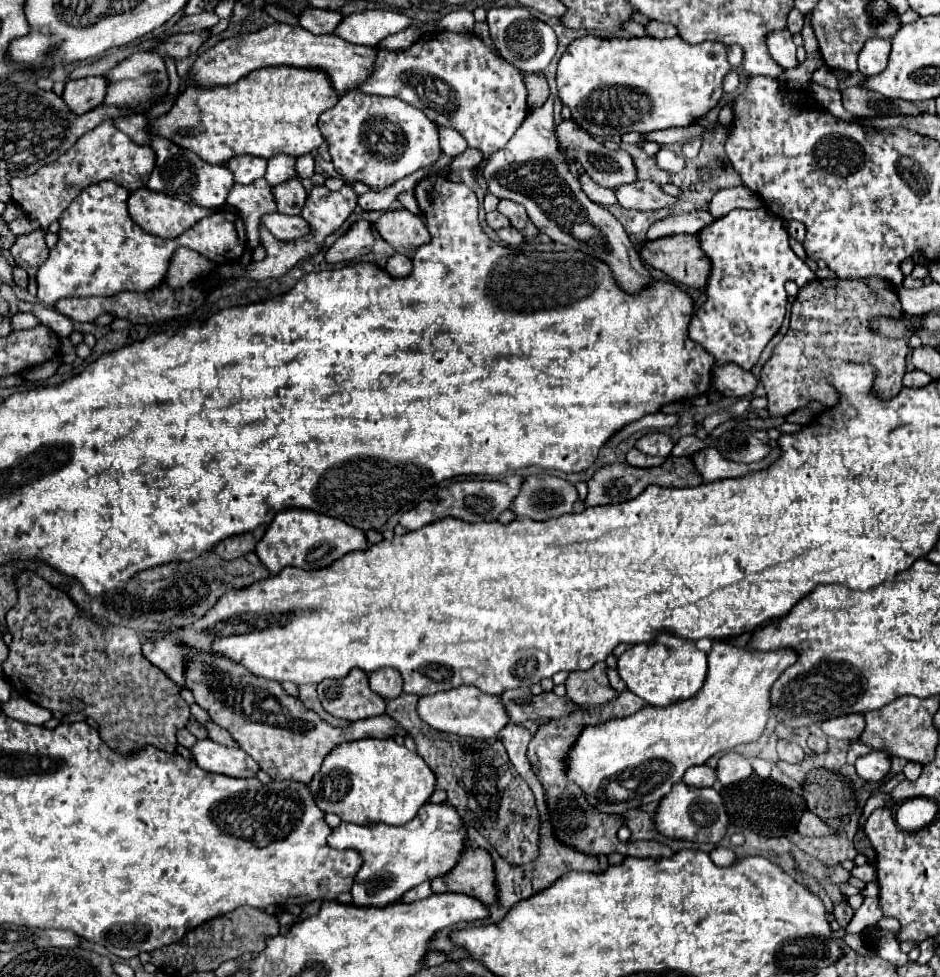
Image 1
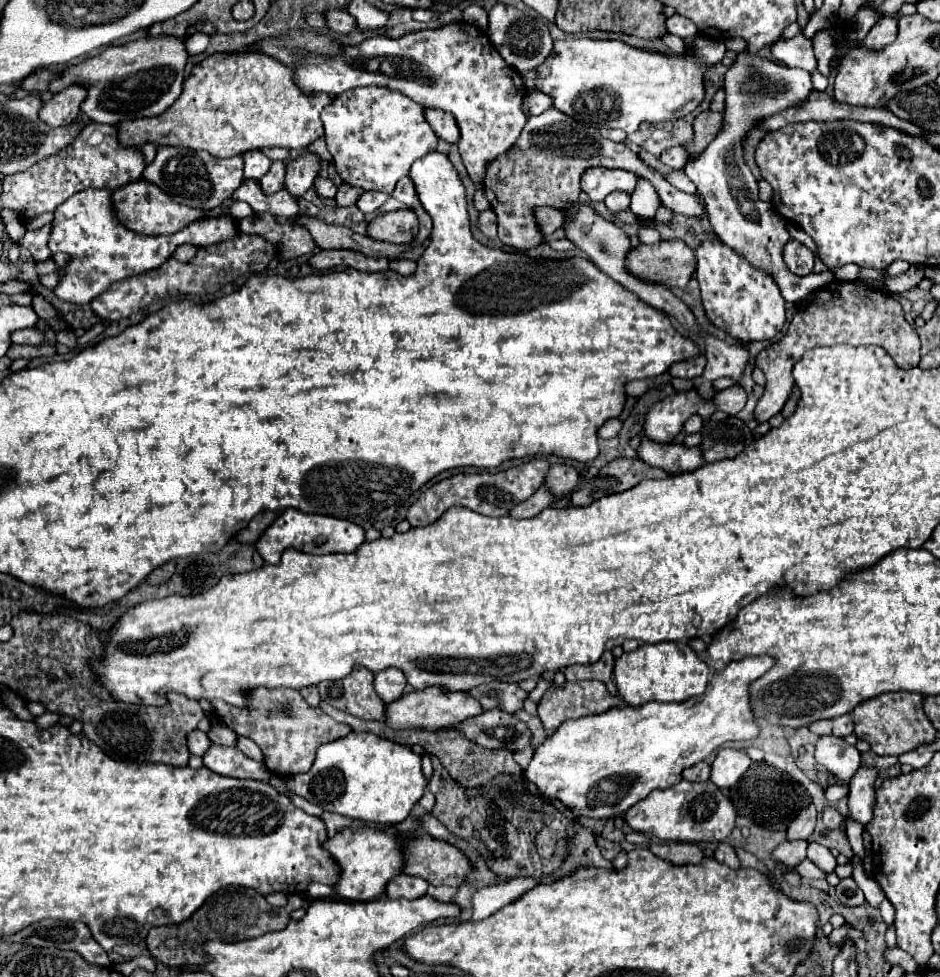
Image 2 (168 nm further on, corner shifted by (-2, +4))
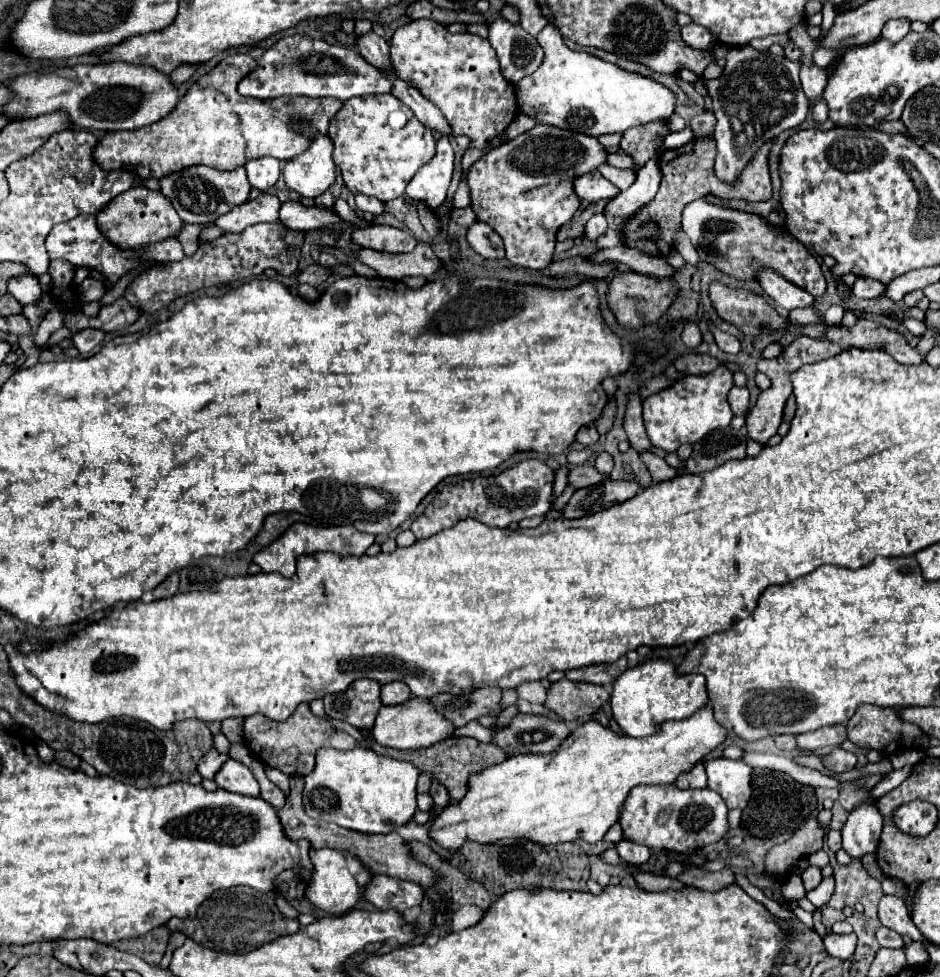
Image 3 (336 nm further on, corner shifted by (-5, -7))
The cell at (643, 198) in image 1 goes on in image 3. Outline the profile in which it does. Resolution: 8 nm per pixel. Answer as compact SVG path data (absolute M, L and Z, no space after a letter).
M597 170L587 172L587 174L579 176L577 180L573 180L573 188L575 188L575 194L585 202L615 198L619 194L619 190L607 178L603 178Z

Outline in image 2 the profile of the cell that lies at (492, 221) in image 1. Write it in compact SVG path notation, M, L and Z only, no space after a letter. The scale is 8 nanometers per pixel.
M486 209L480 213L480 219L478 219L478 225L482 229L482 233L488 237L488 239L496 239L496 213L492 213L492 209Z

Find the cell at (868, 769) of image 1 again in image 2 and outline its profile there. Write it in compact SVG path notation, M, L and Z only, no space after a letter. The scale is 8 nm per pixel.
M862 765L852 781L850 781L850 817L866 825L872 819L874 807L874 781L878 777L878 769L872 765Z

